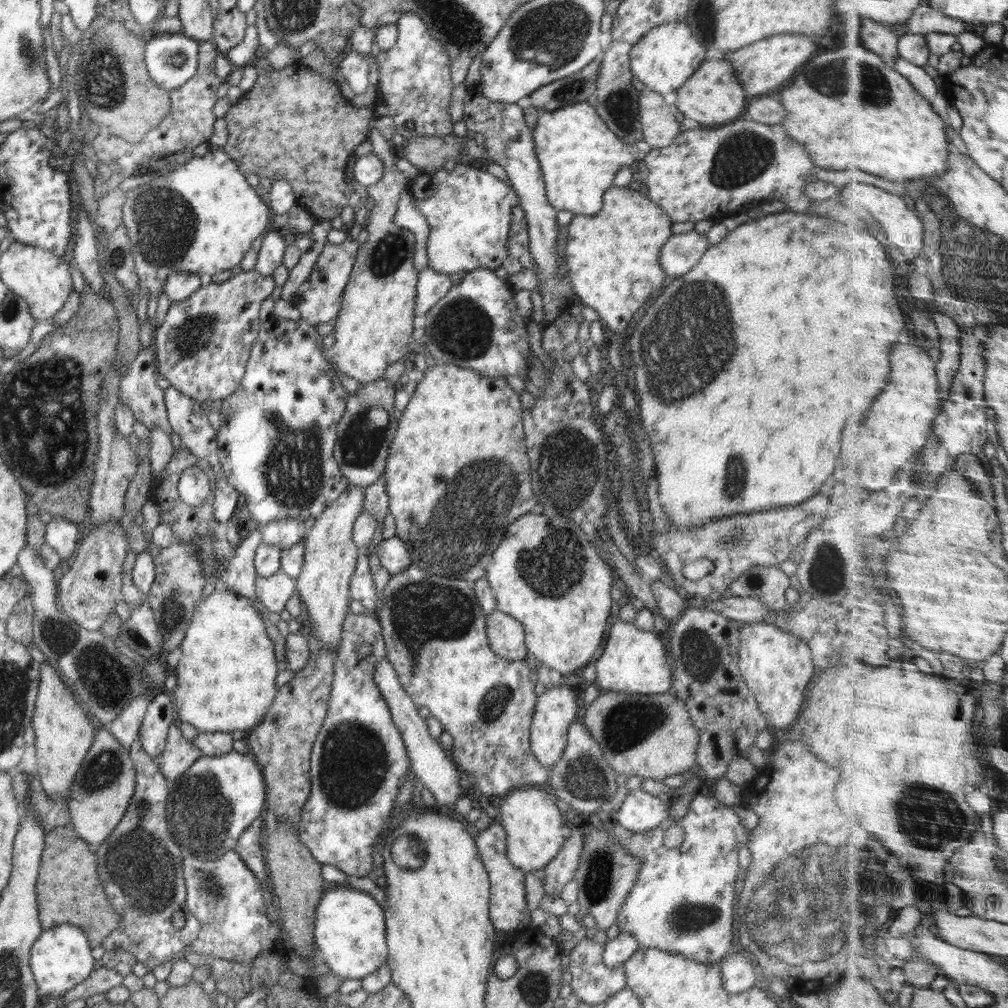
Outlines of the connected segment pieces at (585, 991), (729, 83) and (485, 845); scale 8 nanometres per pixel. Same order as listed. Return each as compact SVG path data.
M584 937L579 942L576 941L576 946L568 955L568 963L565 963L568 972L572 974L572 979L569 983L572 992L582 1002L591 1006L610 1000L610 996L614 996L616 992L621 991L626 987L627 983L623 965L610 967L603 963L604 947L605 943L598 943L588 937Z
M704 59L702 66L686 80L676 91L677 102L673 109L684 117L696 120L701 126L714 127L740 119L748 104L748 94L738 82L730 64L726 59Z
M489 825L482 833L473 837L479 856L489 876L490 920L496 931L508 934L517 929L523 929L531 925L530 913L526 904L525 873L521 868L514 866L507 857L507 834L502 825Z

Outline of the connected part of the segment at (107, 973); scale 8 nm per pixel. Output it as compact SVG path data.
M98 967L94 969L88 978L80 984L74 985L69 991L64 992L64 1007L70 1002L80 999L89 999L96 994L106 993L114 986L122 984L123 976L118 973L115 968L108 969L107 967Z

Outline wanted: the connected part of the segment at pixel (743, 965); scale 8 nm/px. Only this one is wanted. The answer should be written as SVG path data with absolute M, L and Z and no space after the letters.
M742 952L728 953L718 963L723 987L730 993L739 993L754 986L758 969L742 956Z

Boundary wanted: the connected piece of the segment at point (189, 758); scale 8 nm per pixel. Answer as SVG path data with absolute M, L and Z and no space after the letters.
M179 723L169 726L166 746L162 756L158 756L159 771L171 782L186 772L192 763L202 757L202 751L192 740L184 738Z

